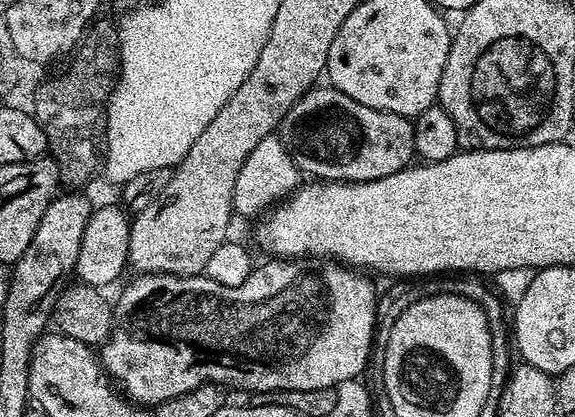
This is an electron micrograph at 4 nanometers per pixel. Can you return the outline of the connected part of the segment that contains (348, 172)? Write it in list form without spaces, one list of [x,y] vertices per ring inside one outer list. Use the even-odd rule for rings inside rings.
[[[317,85],[282,117],[278,137],[294,165],[316,181],[365,183],[390,177],[413,162],[413,120],[407,115],[386,113],[358,105],[346,93],[331,85]]]

